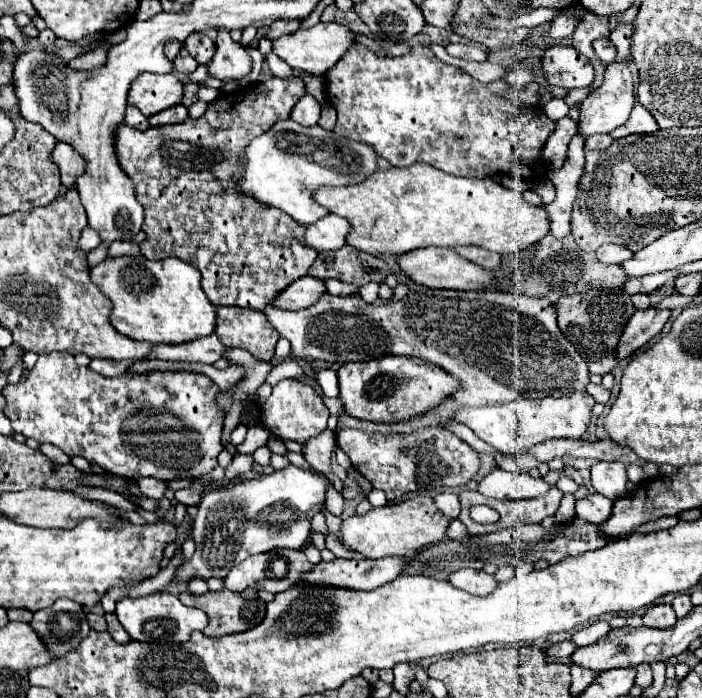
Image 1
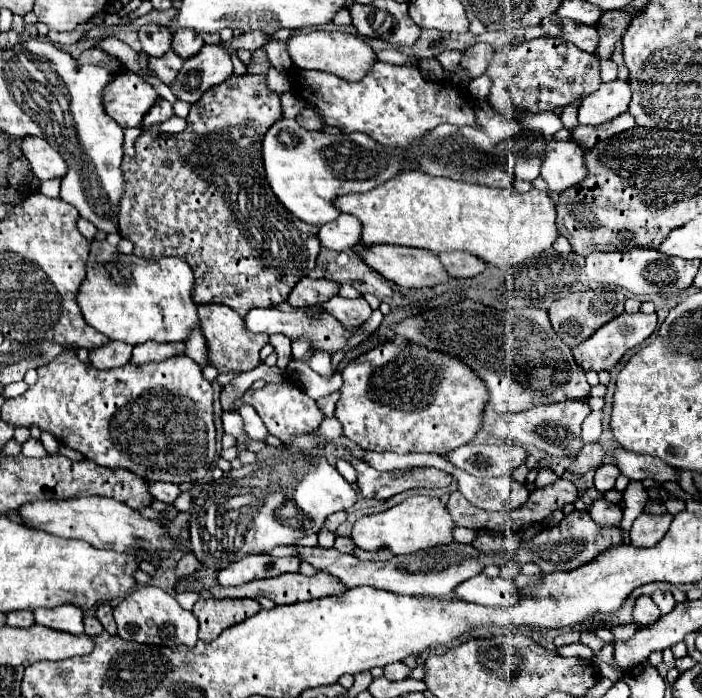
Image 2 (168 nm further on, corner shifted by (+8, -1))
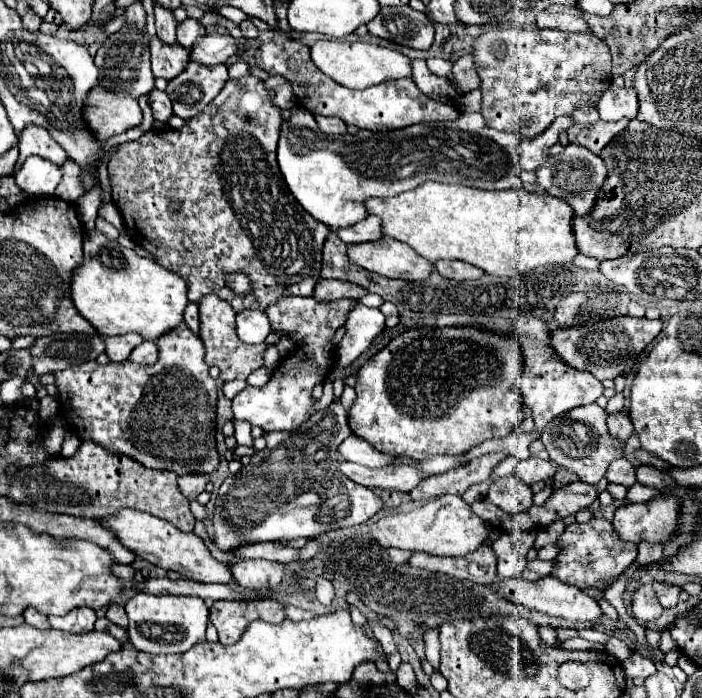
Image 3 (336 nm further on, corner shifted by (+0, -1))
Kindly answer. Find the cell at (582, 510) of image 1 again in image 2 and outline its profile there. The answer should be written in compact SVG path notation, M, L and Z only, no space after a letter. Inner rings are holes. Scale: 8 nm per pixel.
M604 498L594 500L594 504L588 508L588 512L600 526L620 526L620 522L622 522L622 508Z

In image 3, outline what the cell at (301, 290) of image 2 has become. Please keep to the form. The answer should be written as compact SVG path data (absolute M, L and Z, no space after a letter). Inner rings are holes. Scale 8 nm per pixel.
M320 280L314 288L314 298L320 302L332 302L338 298L358 300L364 294L366 294L364 288L360 288L352 282L342 282L342 280Z

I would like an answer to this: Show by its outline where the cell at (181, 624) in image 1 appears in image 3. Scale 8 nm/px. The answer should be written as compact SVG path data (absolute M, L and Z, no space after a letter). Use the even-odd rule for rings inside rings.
M138 592L128 600L126 614L130 620L130 642L142 652L180 654L184 650L190 650L194 644L206 640L208 606L202 598L196 596L154 596Z

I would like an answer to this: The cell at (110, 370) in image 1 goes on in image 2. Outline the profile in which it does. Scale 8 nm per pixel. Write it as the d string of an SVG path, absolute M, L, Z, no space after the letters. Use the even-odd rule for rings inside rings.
M110 340L104 346L90 350L90 362L100 370L114 368L114 366L122 366L122 364L130 362L130 354L132 354L130 344Z

